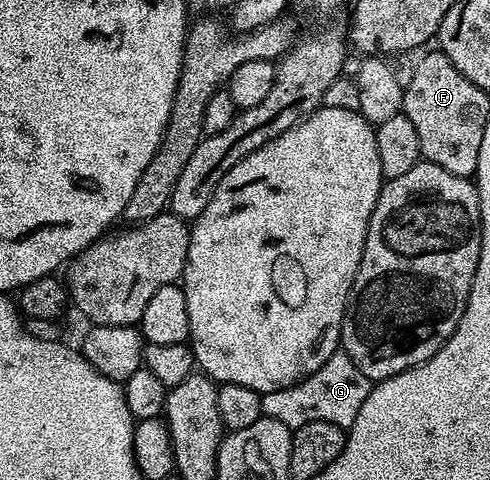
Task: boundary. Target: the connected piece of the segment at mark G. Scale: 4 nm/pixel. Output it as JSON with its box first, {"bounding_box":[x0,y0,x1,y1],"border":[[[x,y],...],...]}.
{"bounding_box":[261,351,370,431],"border":[[[338,351],[330,355],[319,371],[307,375],[299,383],[261,394],[261,411],[264,416],[292,430],[303,427],[303,423],[322,421],[335,423],[347,431],[355,423],[355,415],[359,415],[359,407],[363,407],[363,399],[367,399],[370,388],[369,377],[363,375],[359,367],[355,367],[353,360],[344,351]]]}

